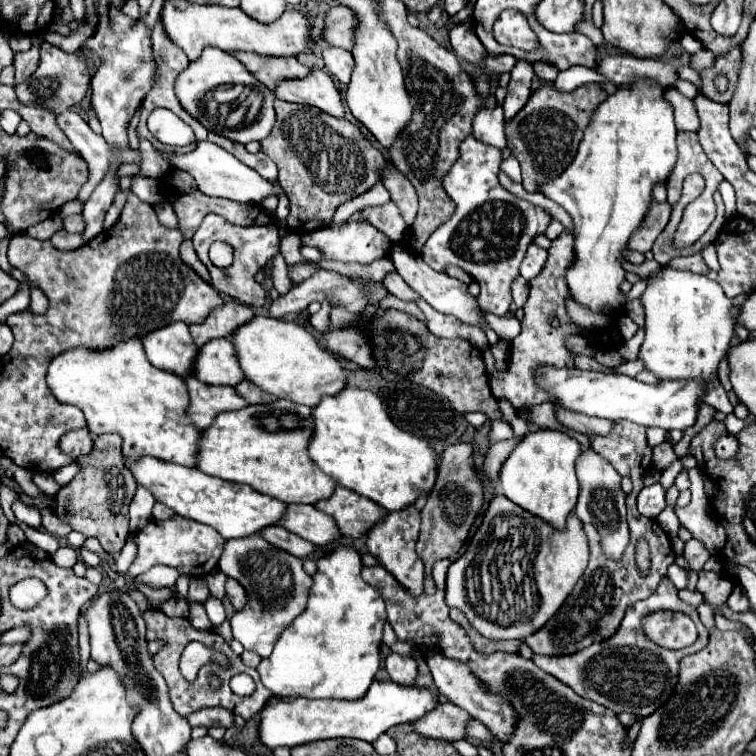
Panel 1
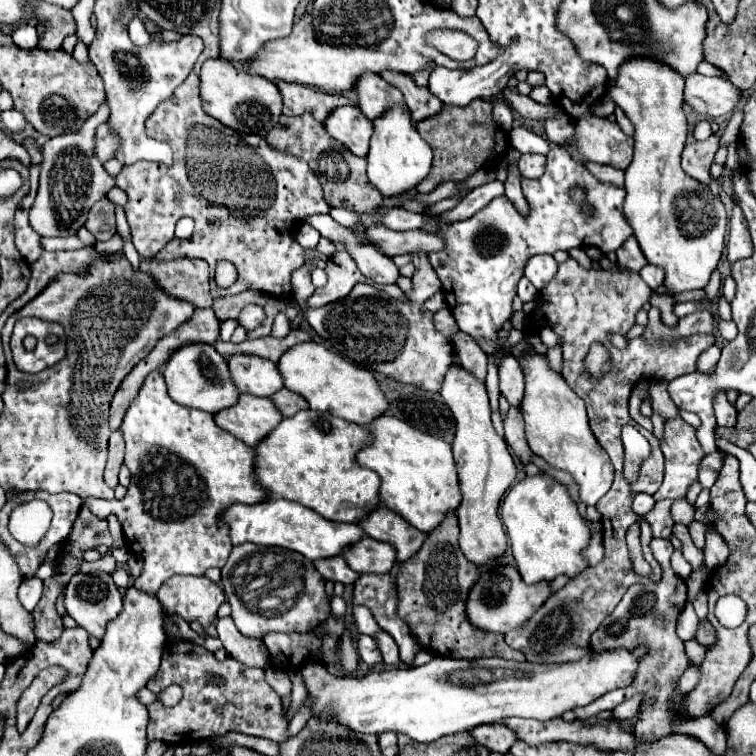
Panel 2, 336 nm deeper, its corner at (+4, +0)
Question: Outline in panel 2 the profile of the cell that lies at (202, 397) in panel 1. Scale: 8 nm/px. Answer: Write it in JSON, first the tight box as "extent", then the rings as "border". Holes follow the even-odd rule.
{"extent":[213,394,283,446],"border":[[[241,394],[241,400],[233,408],[227,408],[213,418],[217,426],[231,432],[235,438],[249,446],[257,446],[257,442],[277,428],[277,424],[283,420],[283,414],[271,398]]]}

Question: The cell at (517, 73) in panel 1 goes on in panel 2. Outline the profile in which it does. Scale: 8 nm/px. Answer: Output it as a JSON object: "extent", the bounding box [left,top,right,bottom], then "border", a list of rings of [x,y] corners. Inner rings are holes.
{"extent":[505,166,529,216],"border":[[[509,166],[509,178],[505,182],[505,196],[511,200],[511,204],[517,208],[517,212],[521,216],[525,216],[529,212],[529,202],[525,200],[523,192],[521,192],[521,184],[519,184],[519,170],[517,166]]]}

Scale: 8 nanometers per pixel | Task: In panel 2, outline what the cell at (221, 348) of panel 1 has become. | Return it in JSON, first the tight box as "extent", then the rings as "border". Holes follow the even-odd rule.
{"extent":[229,354,283,396],"border":[[[235,354],[229,358],[231,378],[241,392],[253,396],[273,396],[283,388],[283,380],[275,362],[251,354]]]}

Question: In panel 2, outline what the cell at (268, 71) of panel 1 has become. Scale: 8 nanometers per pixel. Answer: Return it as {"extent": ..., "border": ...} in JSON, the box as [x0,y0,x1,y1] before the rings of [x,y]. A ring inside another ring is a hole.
{"extent":[279,82,357,122],"border":[[[281,82],[279,92],[283,96],[283,114],[285,116],[301,116],[303,112],[311,112],[317,122],[325,122],[327,116],[339,106],[357,106],[357,100],[339,94],[325,94],[321,90]]]}

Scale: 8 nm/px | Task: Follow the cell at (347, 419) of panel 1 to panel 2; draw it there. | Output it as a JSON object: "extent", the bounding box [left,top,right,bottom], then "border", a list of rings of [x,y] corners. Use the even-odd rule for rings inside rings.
{"extent":[357,416,461,532],"border":[[[379,416],[375,422],[371,422],[369,430],[373,434],[373,444],[363,448],[357,460],[361,466],[367,466],[379,474],[379,494],[387,508],[401,514],[421,532],[435,530],[449,512],[457,512],[461,504],[461,490],[451,444],[429,436],[393,416]]]}

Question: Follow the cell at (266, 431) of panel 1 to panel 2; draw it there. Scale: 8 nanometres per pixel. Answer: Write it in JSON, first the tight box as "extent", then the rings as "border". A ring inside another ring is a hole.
{"extent":[255,410,381,524],"border":[[[301,410],[293,418],[285,418],[257,444],[255,472],[271,500],[293,500],[333,522],[357,524],[381,506],[379,476],[357,464],[357,452],[369,444],[371,432],[367,428],[331,414]]]}

